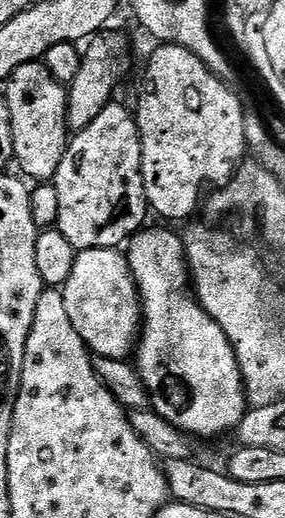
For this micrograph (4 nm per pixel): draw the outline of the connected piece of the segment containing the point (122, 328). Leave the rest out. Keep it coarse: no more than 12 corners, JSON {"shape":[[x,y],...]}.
{"shape":[[124,251],[78,252],[61,293],[94,357],[123,360],[141,330]]}

